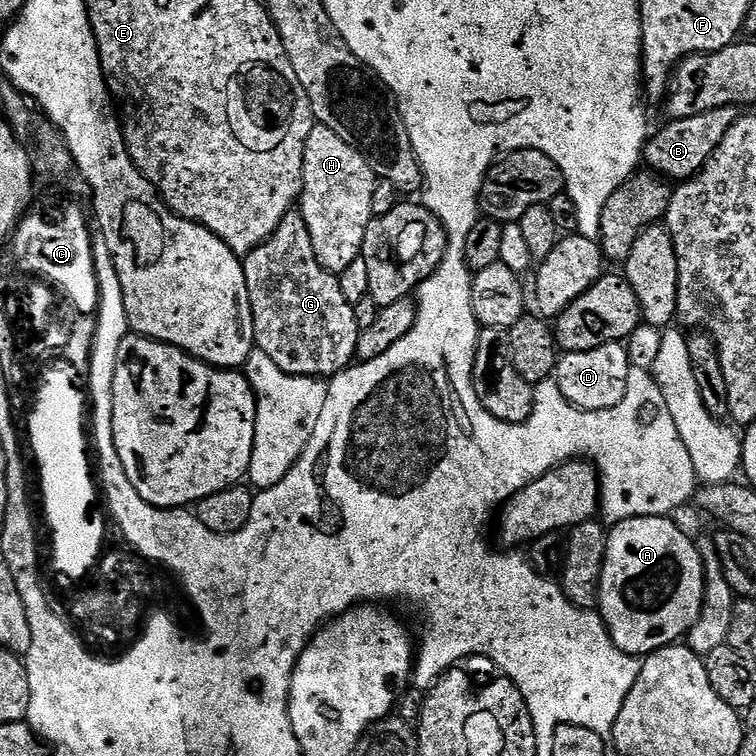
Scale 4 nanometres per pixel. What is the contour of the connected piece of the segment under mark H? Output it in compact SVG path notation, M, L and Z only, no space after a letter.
M313 123L310 138L306 138L306 154L304 155L304 188L300 191L298 210L310 230L310 242L314 242L314 254L318 262L327 272L338 274L350 266L350 262L361 259L364 250L366 230L372 221L374 206L374 186L377 177L370 170L370 162L350 142L342 142L334 130Z

